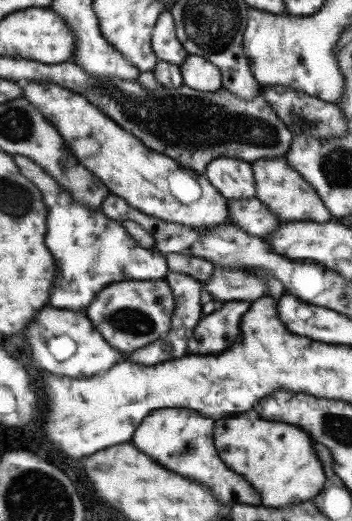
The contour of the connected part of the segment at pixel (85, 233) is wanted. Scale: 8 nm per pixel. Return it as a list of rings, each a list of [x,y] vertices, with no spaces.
[[[17,158],[17,166],[21,166],[21,174],[25,174],[25,178],[39,188],[41,200],[47,208],[45,246],[51,252],[57,270],[53,290],[49,292],[49,304],[53,308],[85,308],[102,288],[113,282],[164,279],[168,271],[165,255],[154,247],[149,250],[139,247],[120,221],[107,218],[99,209],[91,210],[73,202],[68,191],[51,180],[42,167],[29,158]]]

